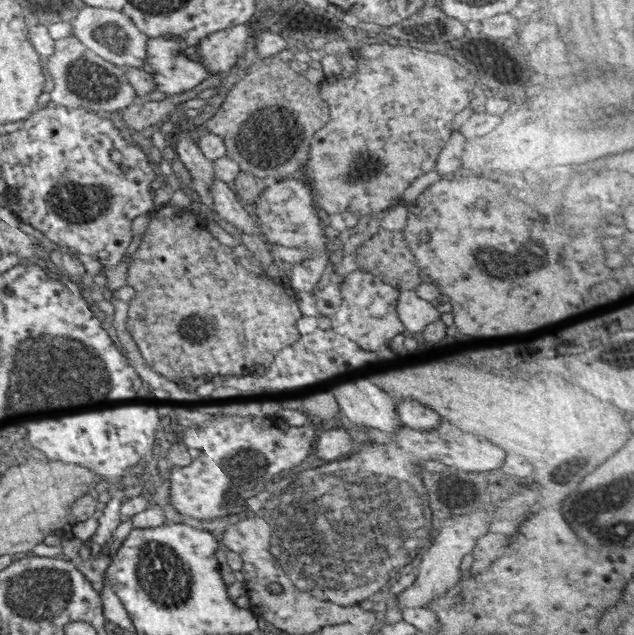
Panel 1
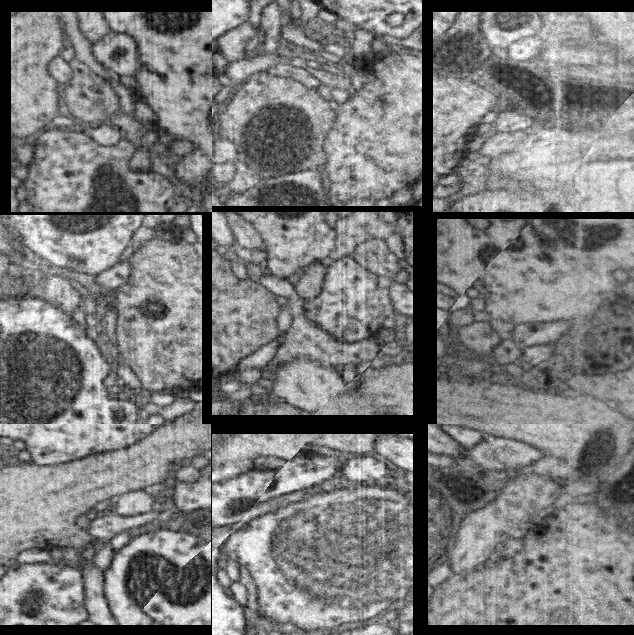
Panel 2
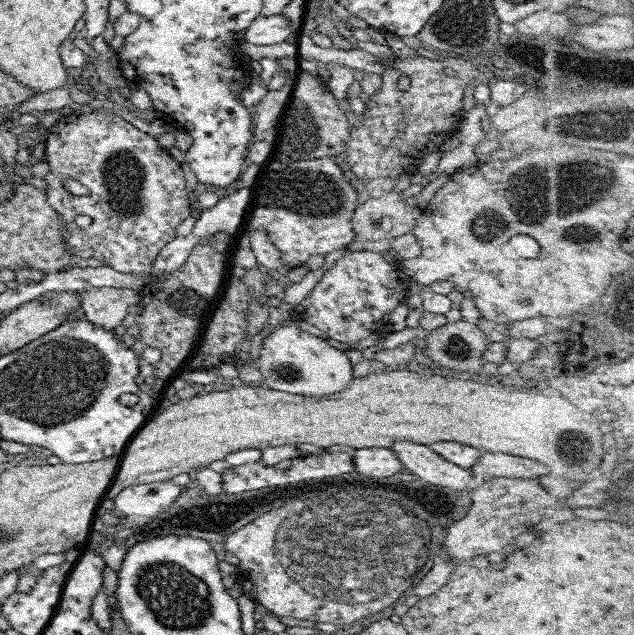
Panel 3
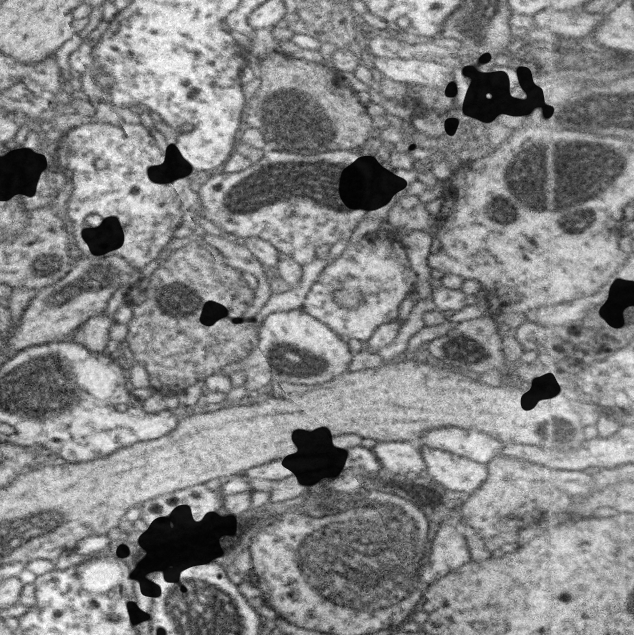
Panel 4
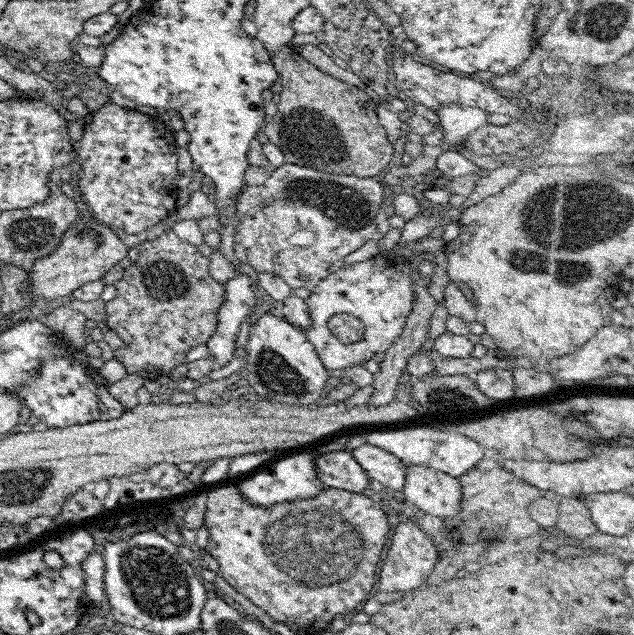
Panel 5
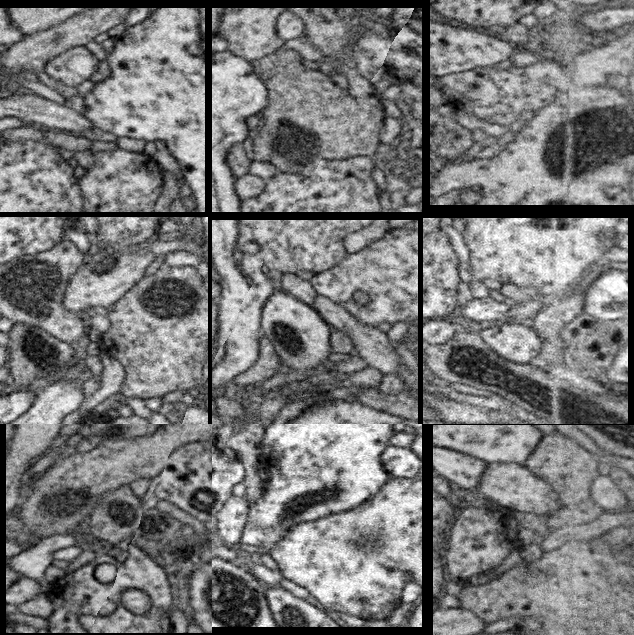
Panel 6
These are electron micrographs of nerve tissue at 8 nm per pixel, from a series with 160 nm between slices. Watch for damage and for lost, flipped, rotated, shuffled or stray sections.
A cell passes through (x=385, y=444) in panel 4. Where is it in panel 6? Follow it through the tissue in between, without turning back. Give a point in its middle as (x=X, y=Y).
(x=465, y=471)

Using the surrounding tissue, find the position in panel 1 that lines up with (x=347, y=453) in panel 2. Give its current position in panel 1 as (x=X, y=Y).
(x=337, y=427)

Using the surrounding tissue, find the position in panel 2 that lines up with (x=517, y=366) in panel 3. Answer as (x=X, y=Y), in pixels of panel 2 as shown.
(x=546, y=365)

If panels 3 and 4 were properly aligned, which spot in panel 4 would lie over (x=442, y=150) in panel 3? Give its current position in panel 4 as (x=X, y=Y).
(x=443, y=144)

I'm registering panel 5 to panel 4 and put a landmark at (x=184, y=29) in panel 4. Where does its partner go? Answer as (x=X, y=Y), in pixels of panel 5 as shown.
(x=210, y=29)

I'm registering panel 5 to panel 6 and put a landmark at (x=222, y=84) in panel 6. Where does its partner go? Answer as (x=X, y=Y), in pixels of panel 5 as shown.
(x=245, y=63)

